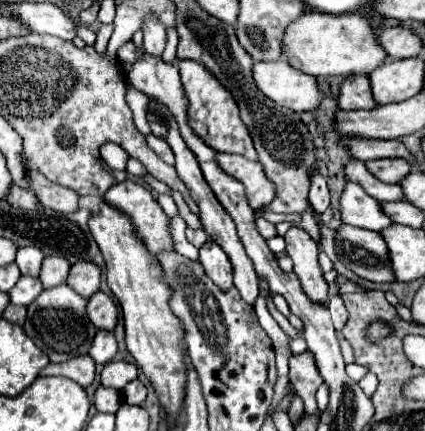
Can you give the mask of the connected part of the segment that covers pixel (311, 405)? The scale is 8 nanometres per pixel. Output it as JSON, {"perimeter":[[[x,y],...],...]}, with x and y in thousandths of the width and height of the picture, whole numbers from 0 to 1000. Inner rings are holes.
{"perimeter":[[[722,812],[704,826],[680,831],[680,882],[699,910],[699,919],[715,933],[715,951],[722,963],[746,963],[748,951],[741,914],[746,900],[760,891],[760,877],[741,849],[736,821]]]}

